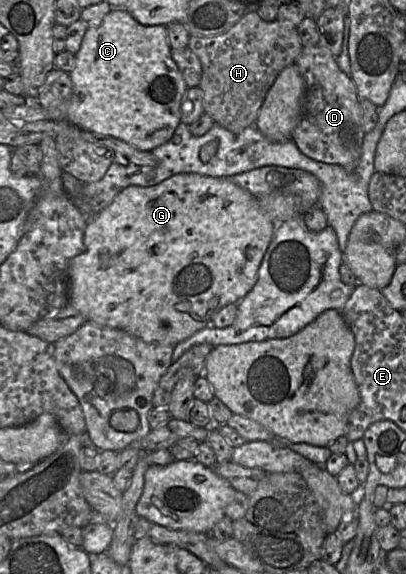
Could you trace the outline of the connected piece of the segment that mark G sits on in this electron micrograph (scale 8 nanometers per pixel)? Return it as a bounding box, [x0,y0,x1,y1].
[67,173,276,347]

